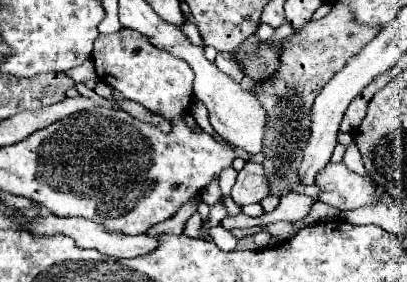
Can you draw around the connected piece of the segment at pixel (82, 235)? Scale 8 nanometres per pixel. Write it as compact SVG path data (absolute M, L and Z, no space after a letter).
M47 214L47 216L39 216L35 220L21 218L21 222L29 222L33 234L65 234L65 236L71 236L77 242L77 246L81 246L81 248L95 248L101 254L115 256L115 258L137 258L137 256L145 256L145 254L151 254L159 246L159 238L157 236L155 238L145 236L145 234L125 236L121 232L113 232L113 230L109 230L109 228L105 228L105 226L93 222L93 220L85 220L85 218L59 218L59 216Z

